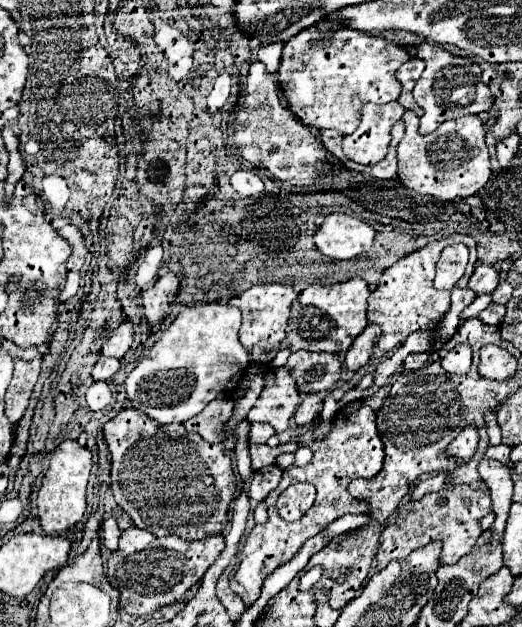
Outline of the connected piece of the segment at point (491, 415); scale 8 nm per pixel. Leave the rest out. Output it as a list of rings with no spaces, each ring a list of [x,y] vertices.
[[[488,410],[488,414],[484,414],[484,418],[488,418],[488,426],[486,426],[486,432],[490,436],[490,444],[500,444],[500,426],[496,422],[496,412],[494,410]]]

